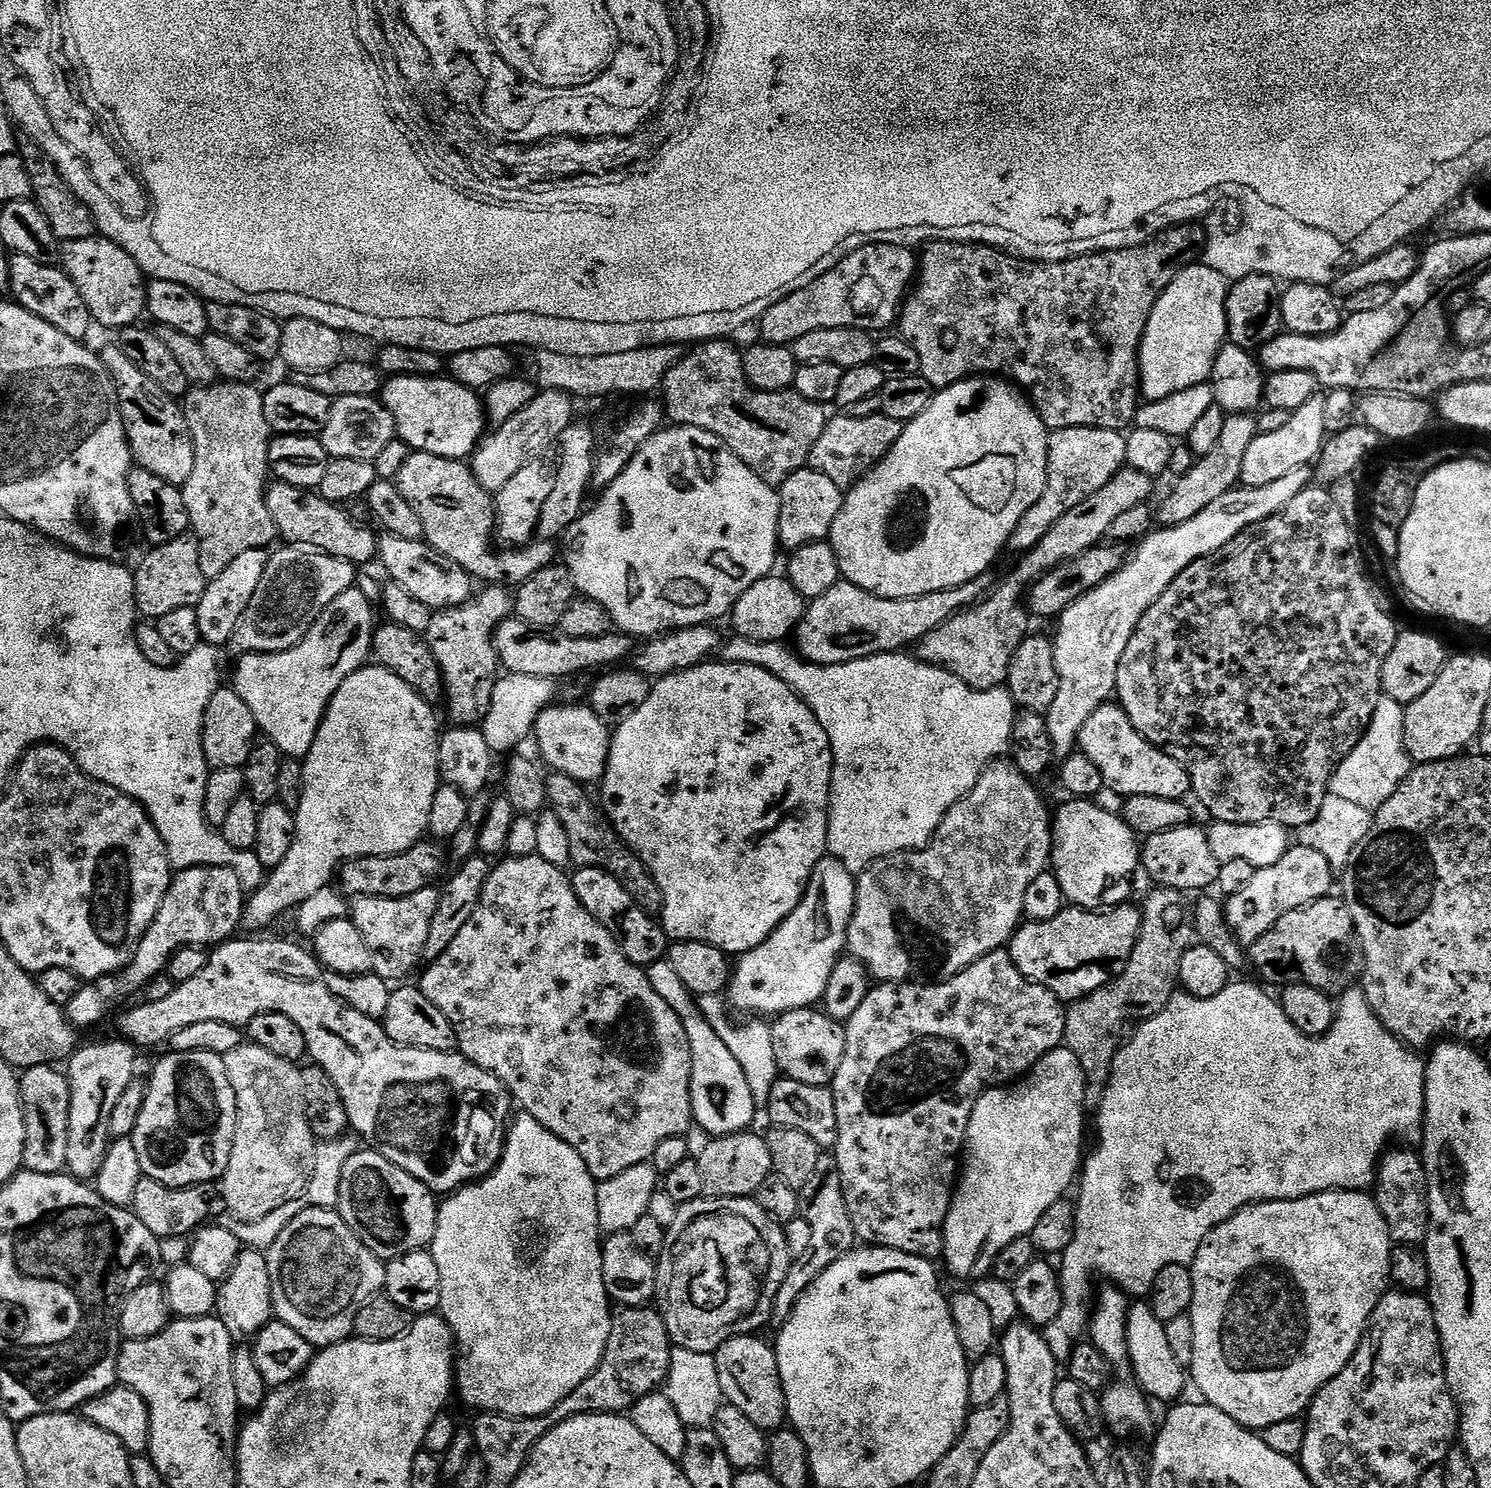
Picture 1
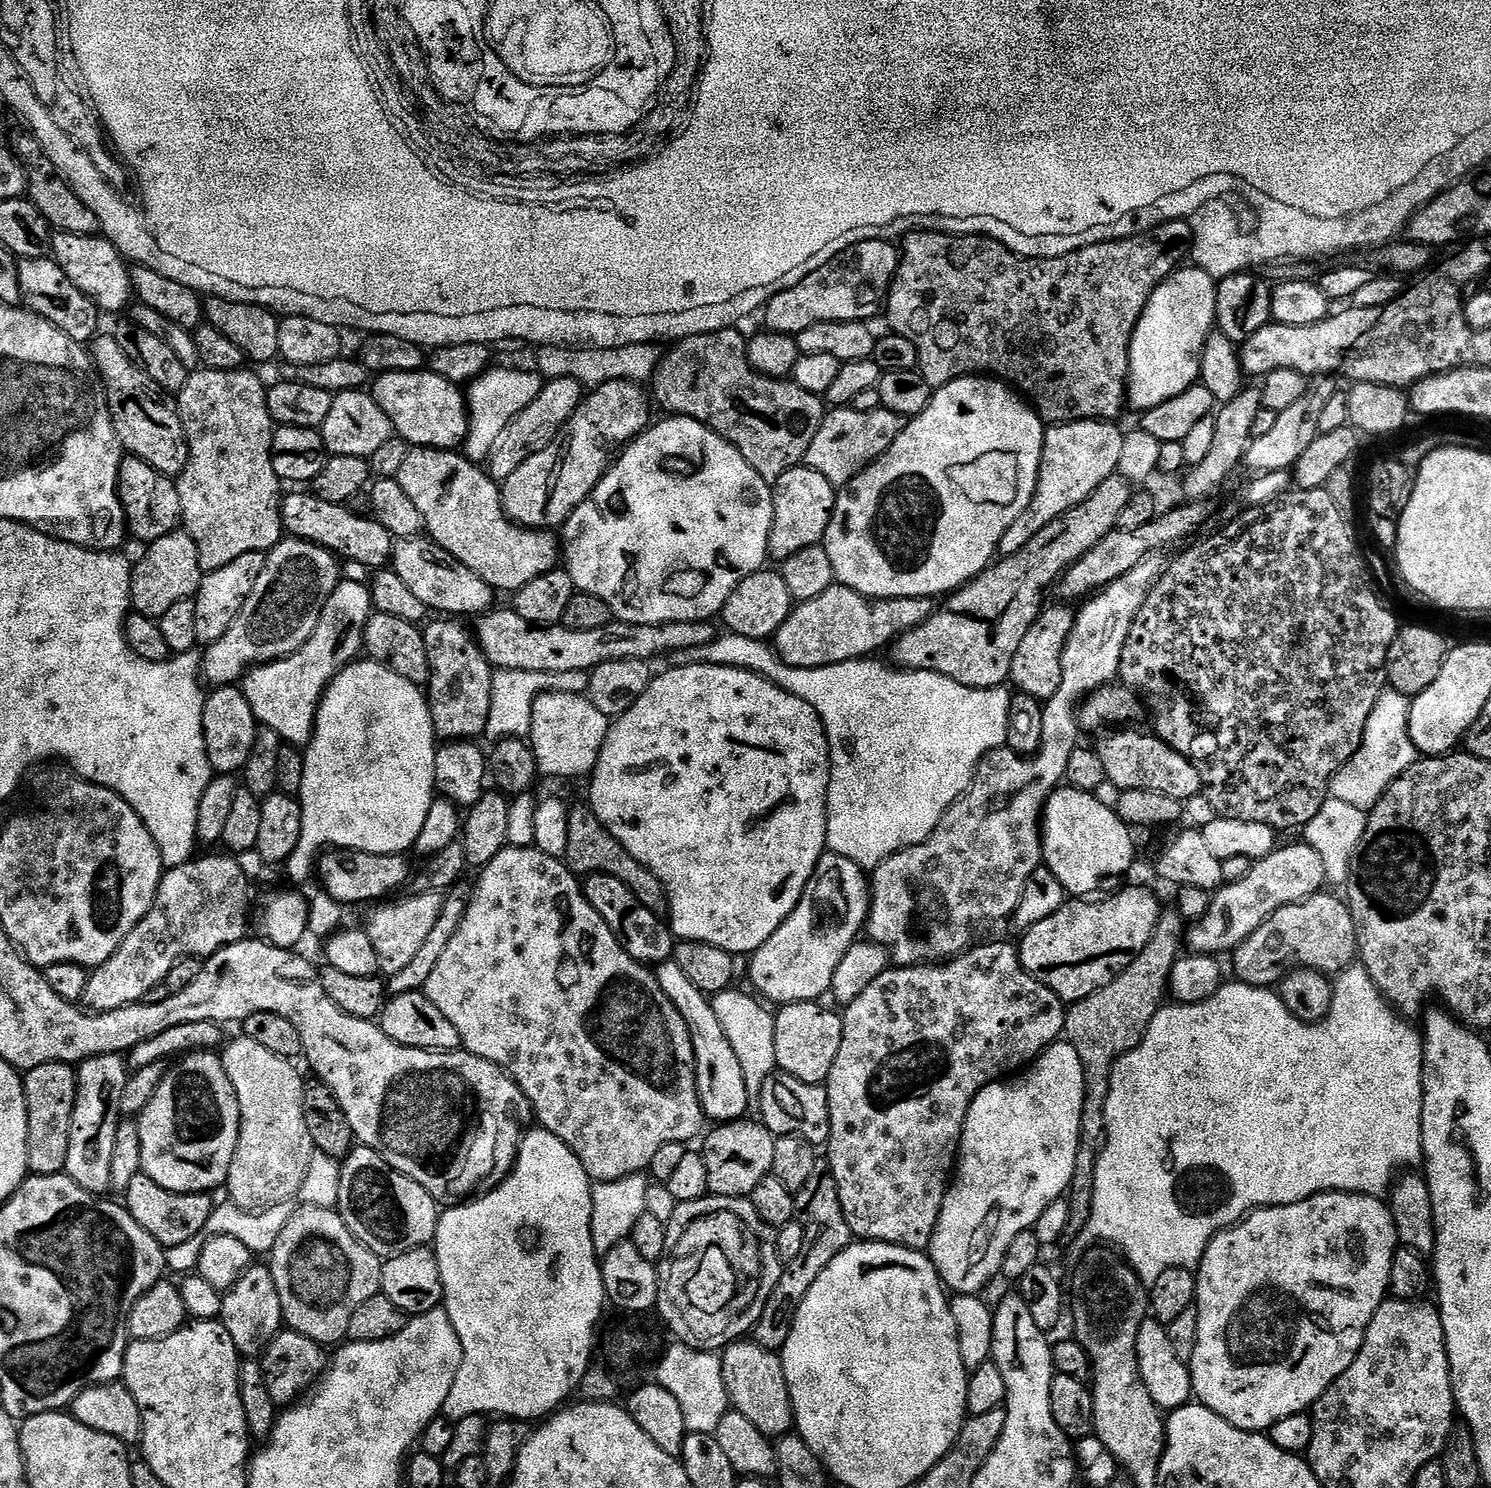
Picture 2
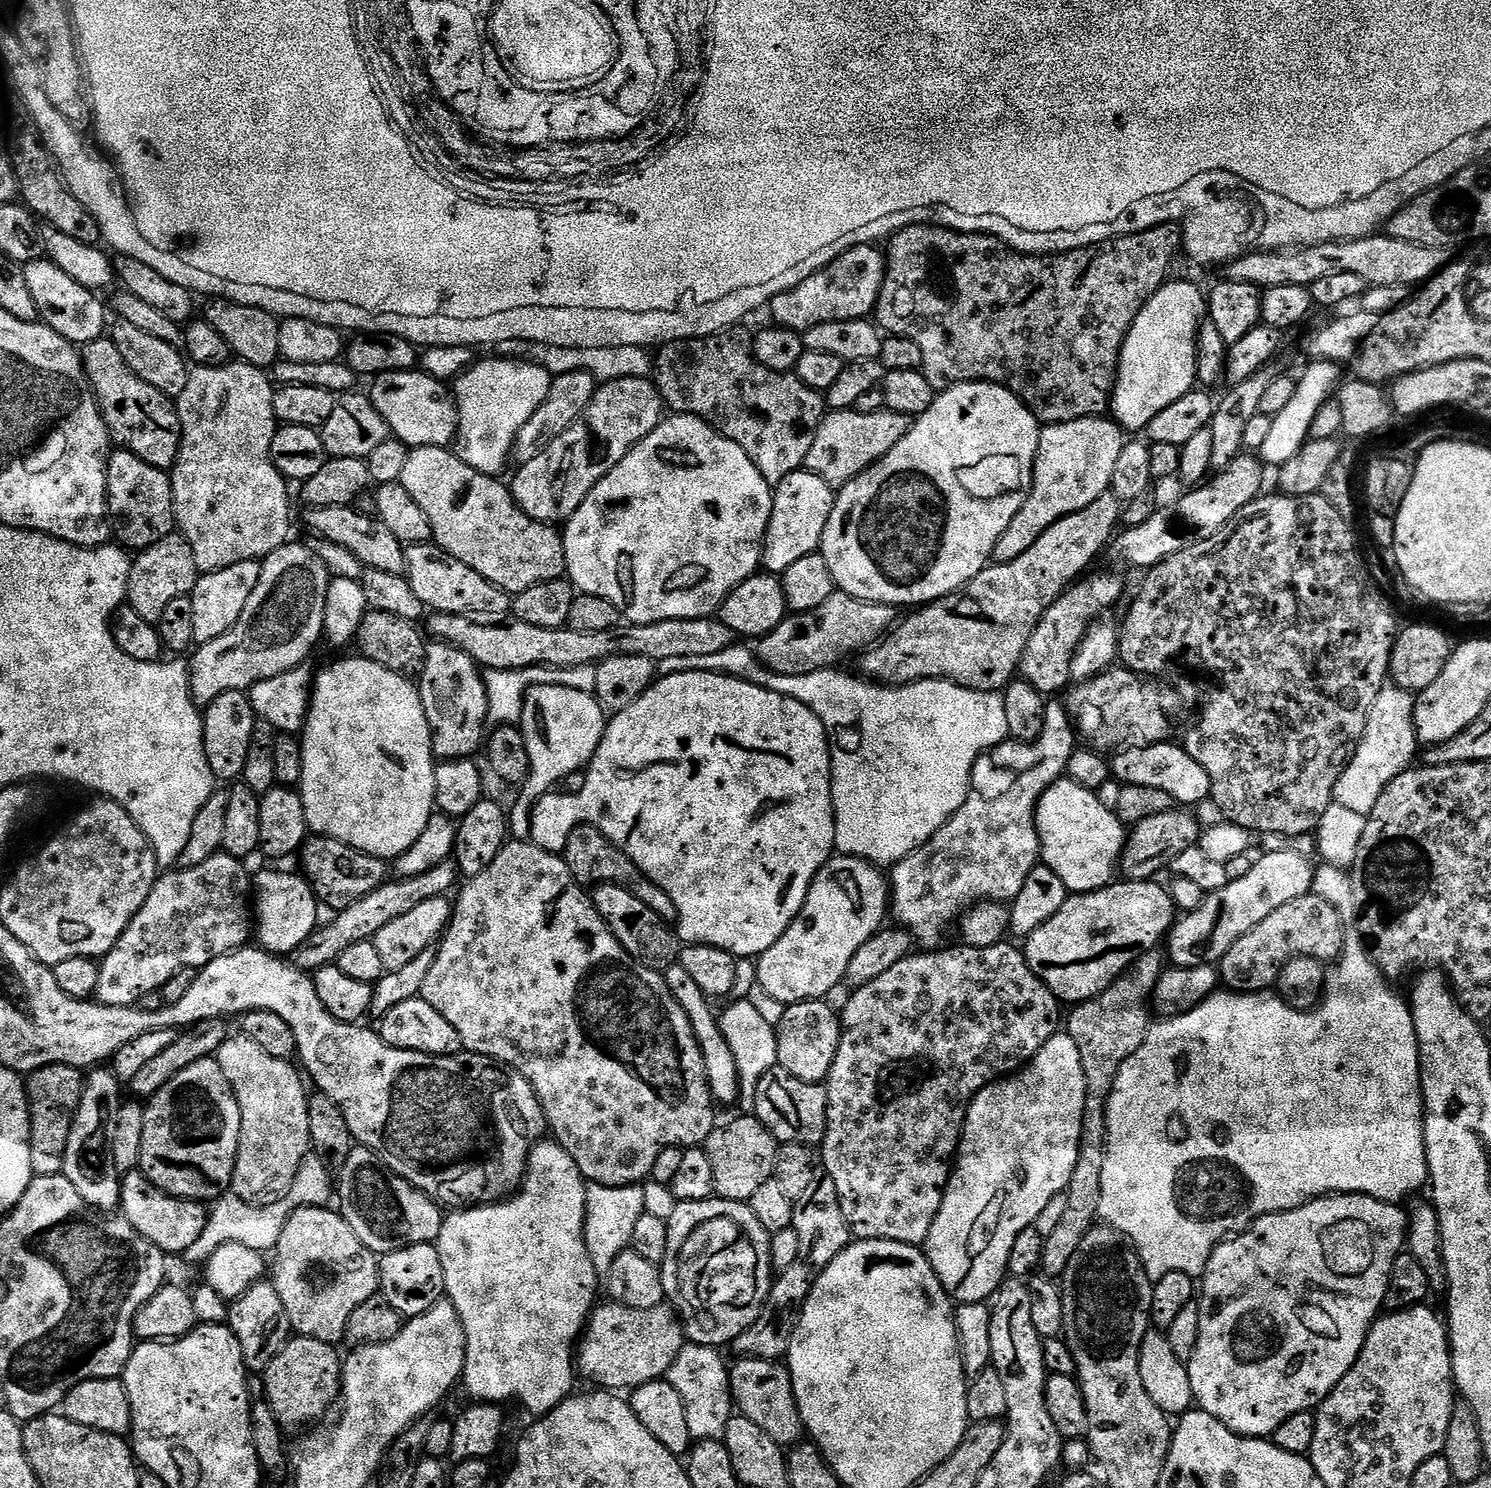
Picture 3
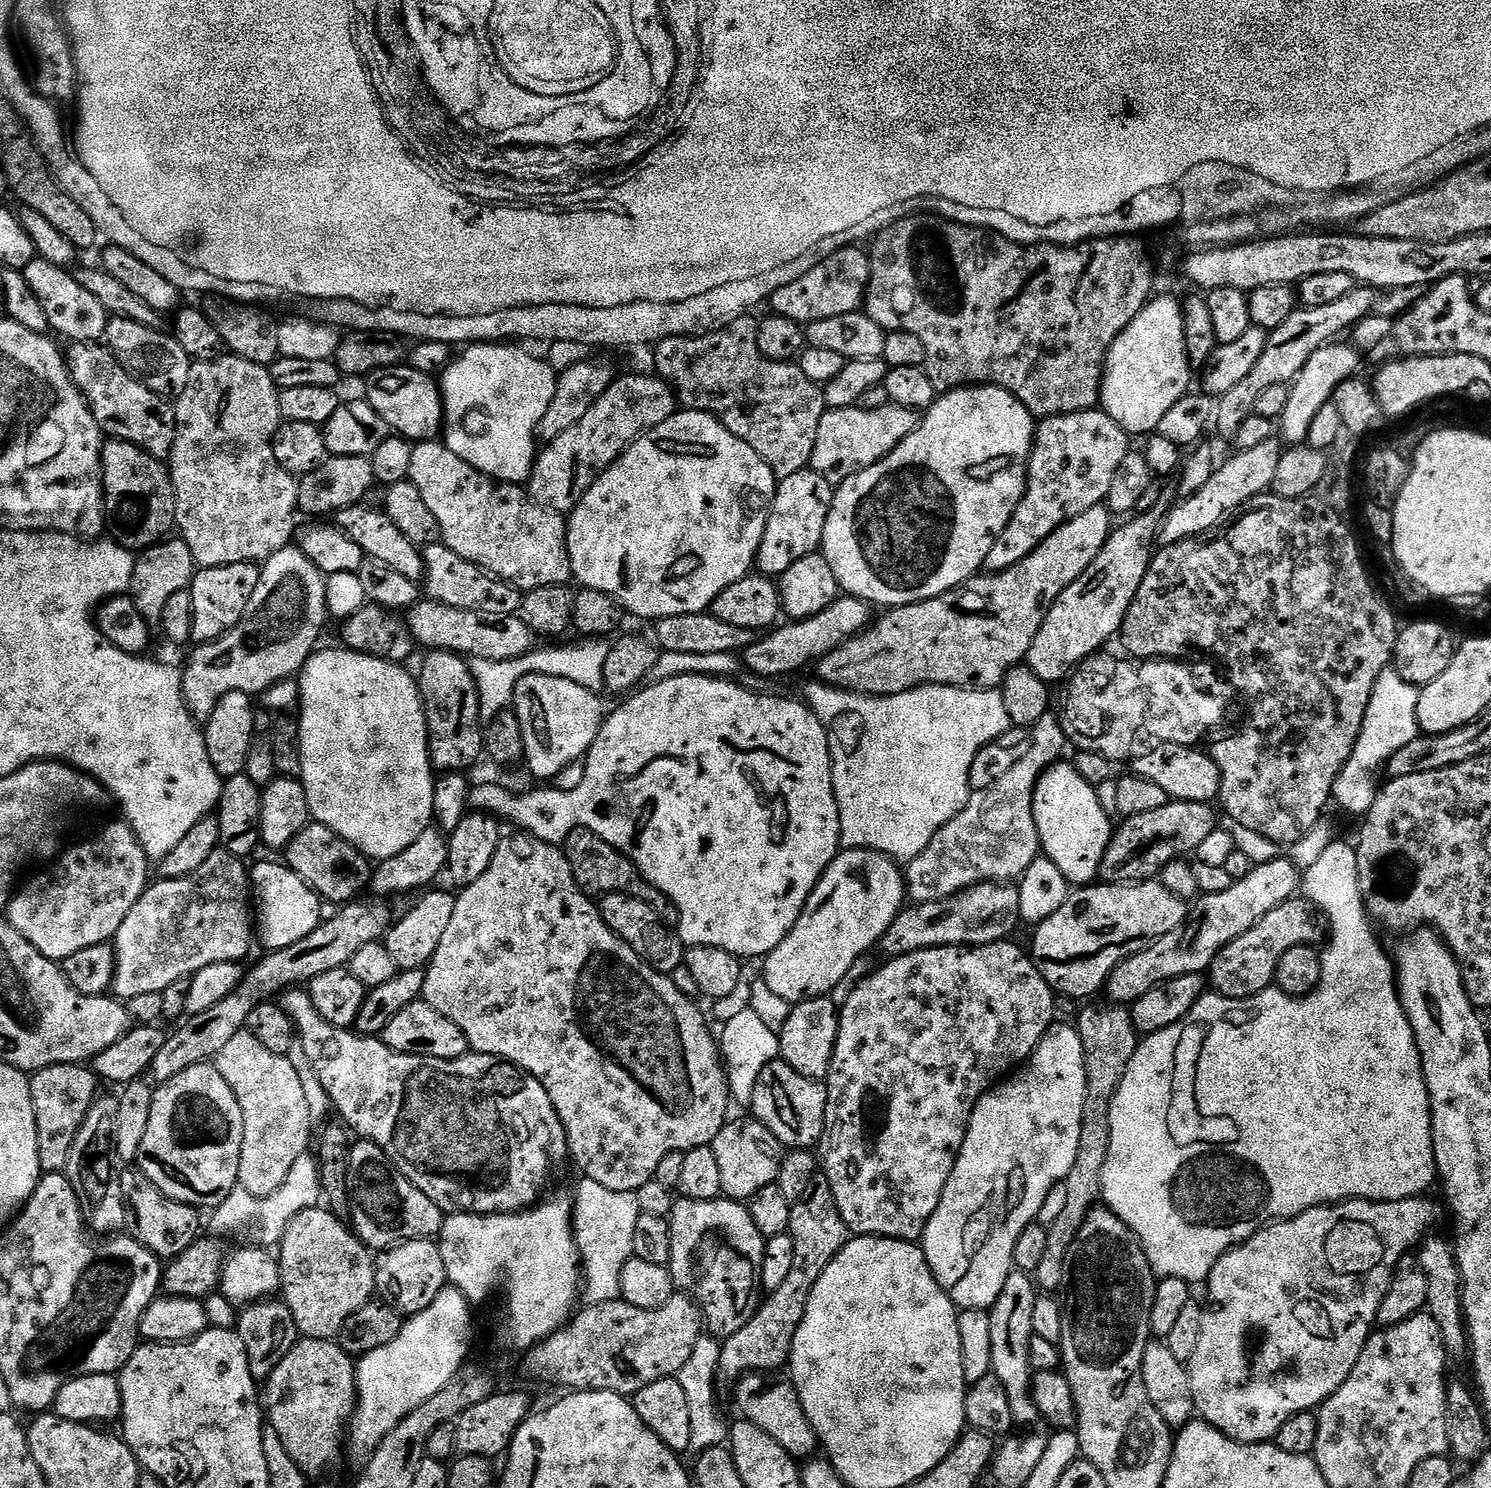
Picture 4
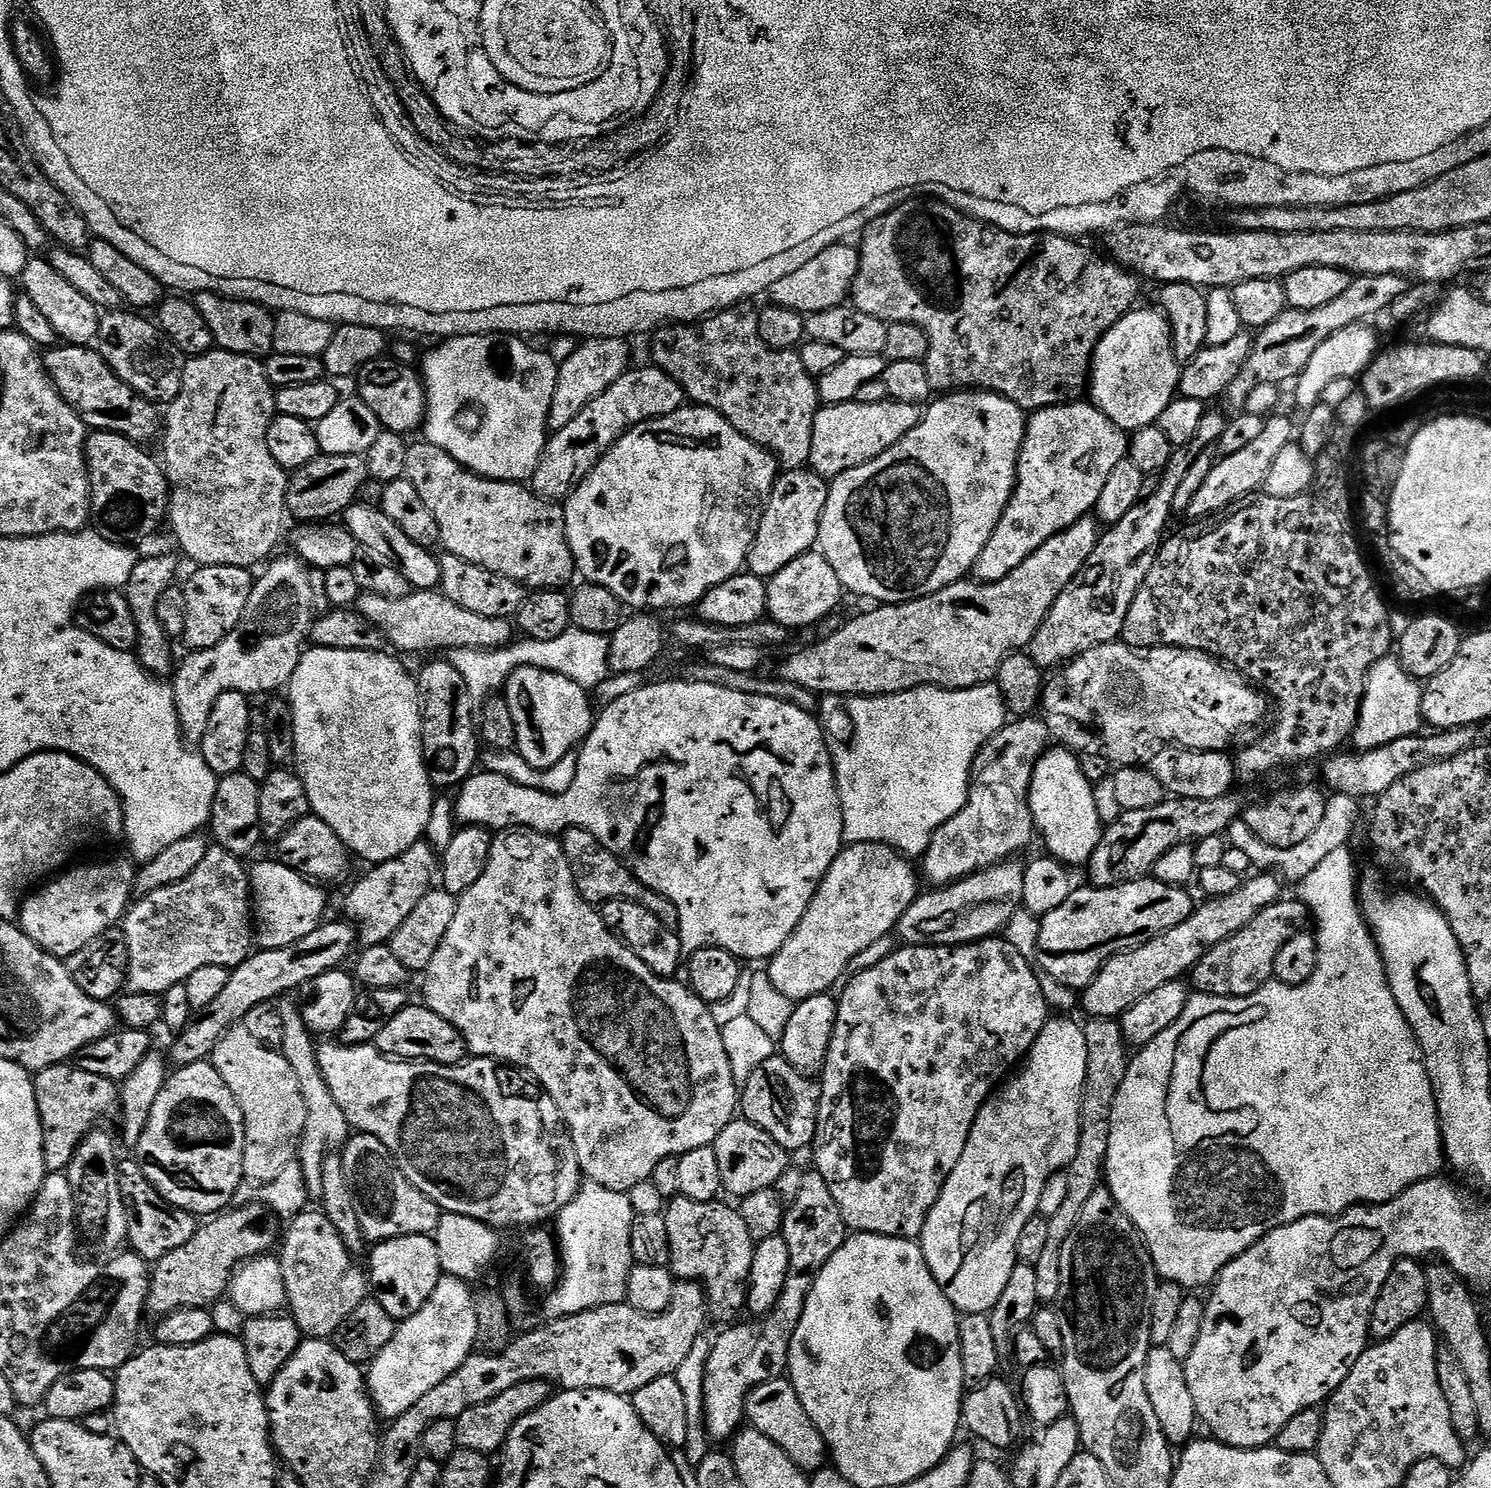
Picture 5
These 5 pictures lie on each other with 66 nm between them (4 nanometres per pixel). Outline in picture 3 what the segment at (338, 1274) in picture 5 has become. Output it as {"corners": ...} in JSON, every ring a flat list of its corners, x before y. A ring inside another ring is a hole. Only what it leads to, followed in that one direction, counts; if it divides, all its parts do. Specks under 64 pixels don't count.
{"corners":[[331,1207,300,1208,286,1222,282,1238,278,1238,274,1249,276,1261,270,1264,270,1279,276,1285,282,1302,286,1305,286,1314,290,1314,293,1333,297,1336,309,1336,318,1342,336,1346,344,1339,346,1322,350,1314,366,1302,366,1298,377,1295,380,1290,380,1262,377,1253,371,1252,344,1223,339,1211]]}

